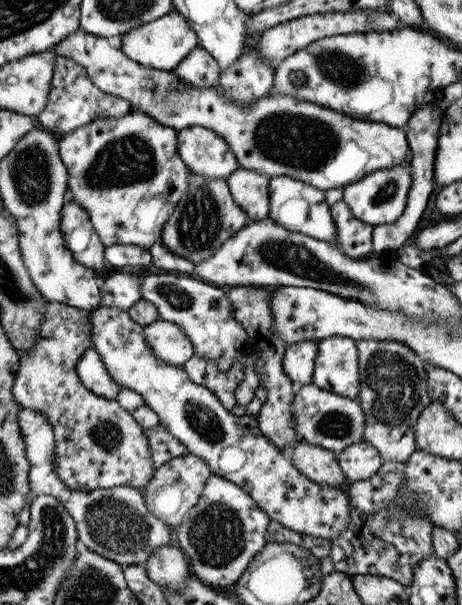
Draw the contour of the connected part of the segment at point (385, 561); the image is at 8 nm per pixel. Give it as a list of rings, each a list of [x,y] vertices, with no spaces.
[[[382,462],[371,478],[350,482],[347,487],[352,505],[348,514],[350,520],[346,528],[329,541],[328,557],[332,559],[334,571],[343,573],[345,577],[355,574],[378,575],[406,587],[411,581],[414,566],[434,554],[430,520],[422,518],[420,514],[408,514],[396,504],[402,489],[404,465],[405,462]]]

